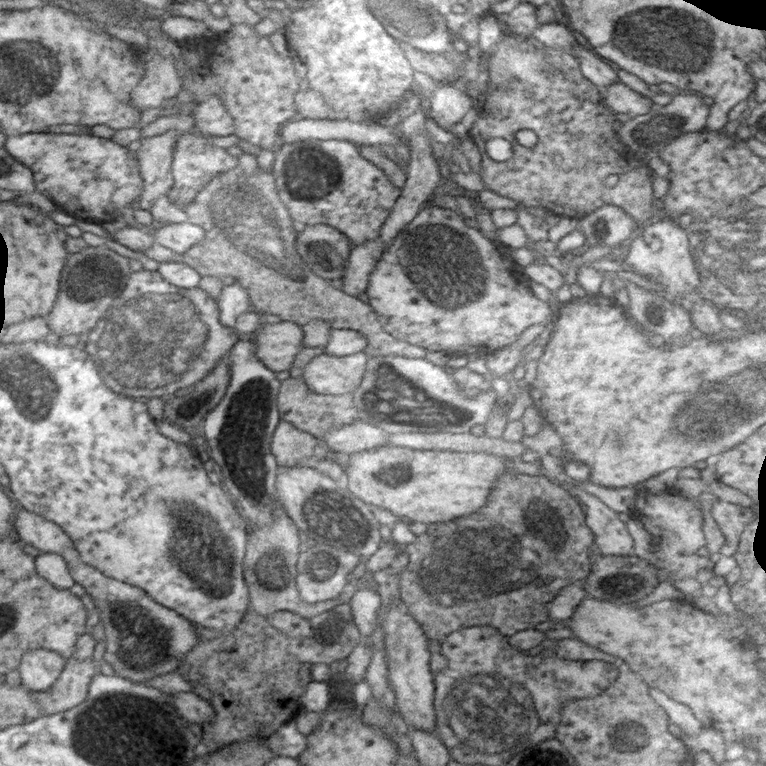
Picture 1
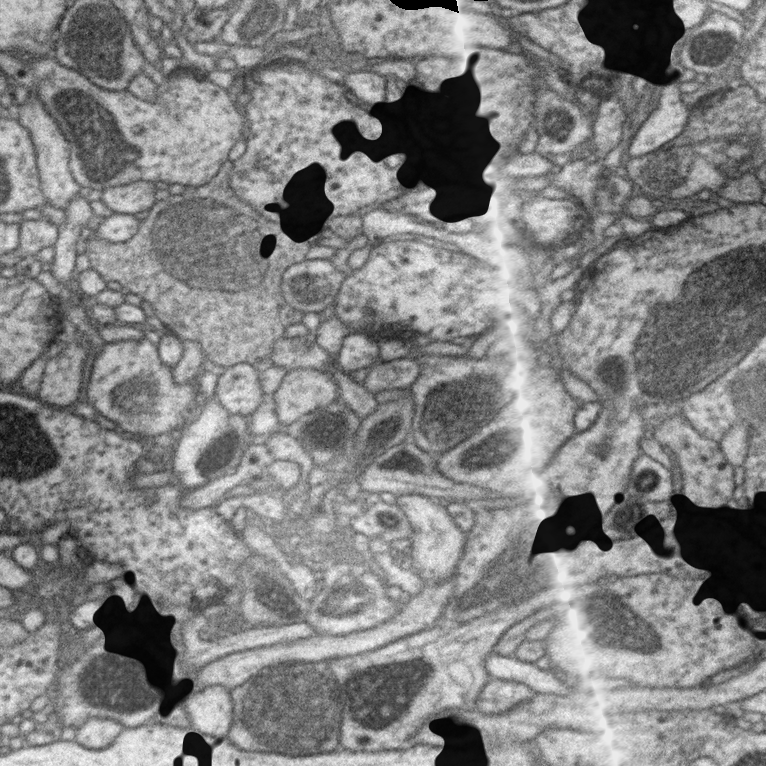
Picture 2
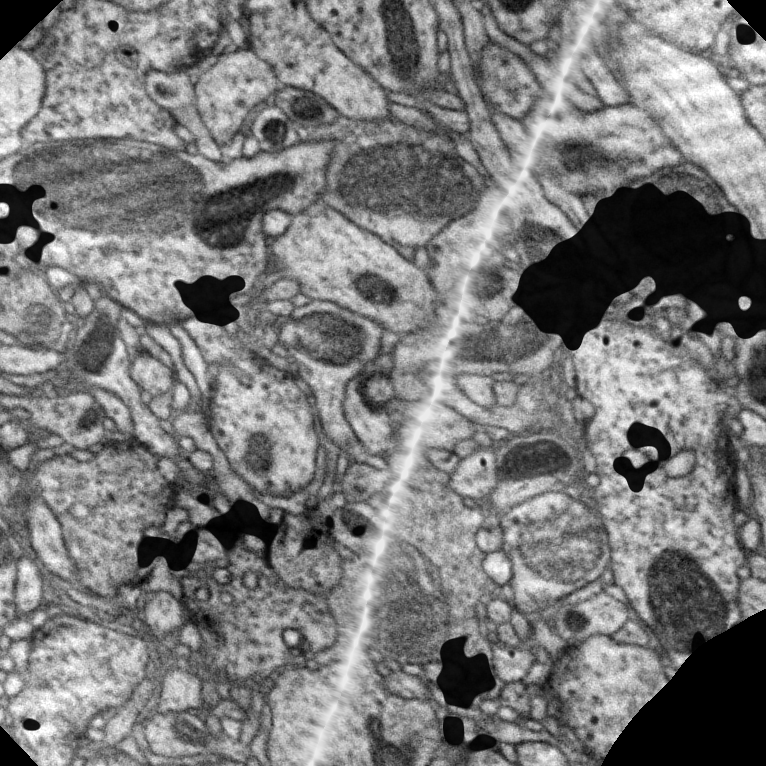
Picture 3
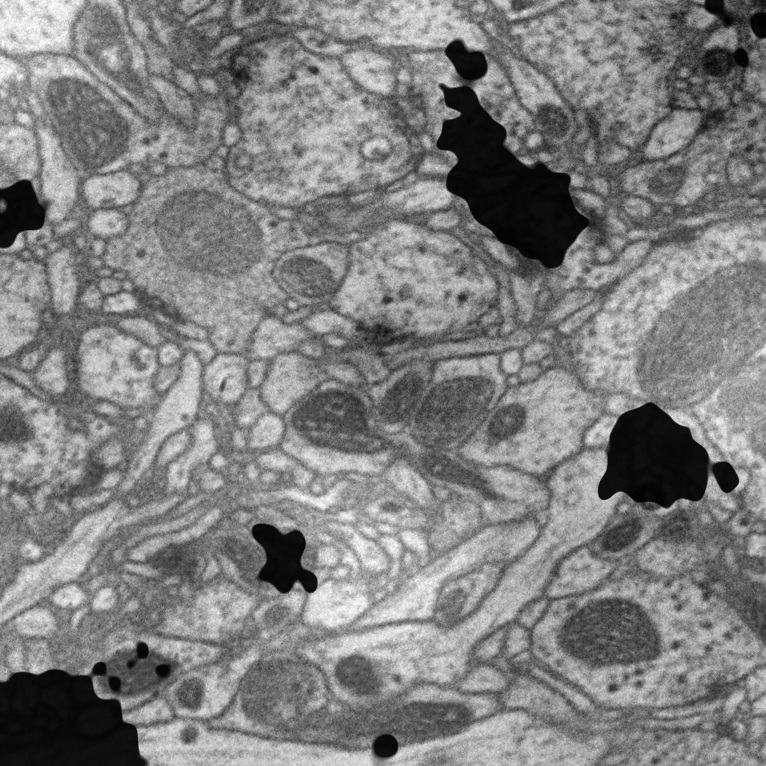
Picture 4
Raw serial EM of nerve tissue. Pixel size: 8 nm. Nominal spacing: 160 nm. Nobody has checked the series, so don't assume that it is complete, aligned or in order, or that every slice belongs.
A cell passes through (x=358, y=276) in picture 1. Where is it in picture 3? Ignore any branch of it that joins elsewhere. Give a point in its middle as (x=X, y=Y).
(x=360, y=480)

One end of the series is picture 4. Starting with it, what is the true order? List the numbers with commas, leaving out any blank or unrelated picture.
4, 2, 3, 1

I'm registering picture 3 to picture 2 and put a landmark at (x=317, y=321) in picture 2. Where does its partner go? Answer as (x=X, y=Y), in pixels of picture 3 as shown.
(x=377, y=494)

